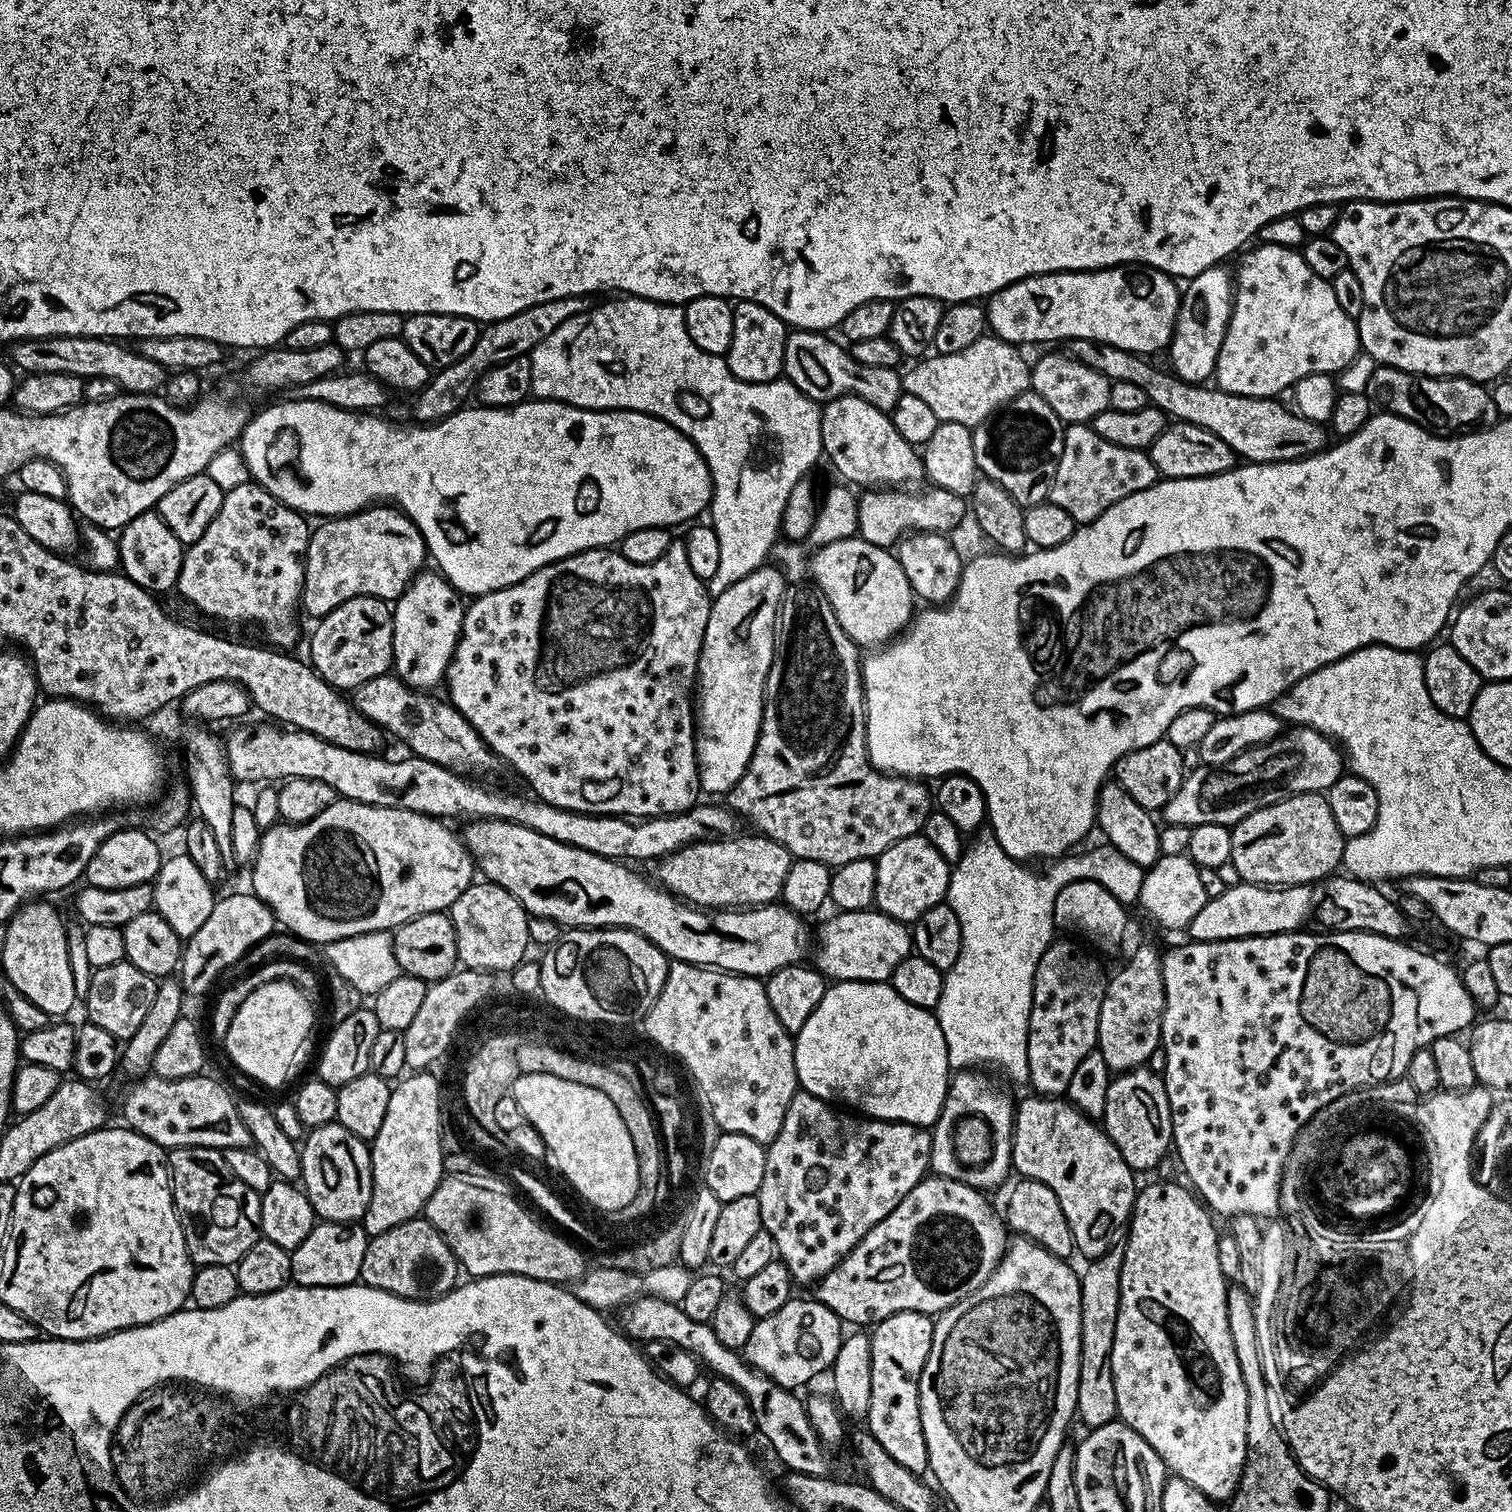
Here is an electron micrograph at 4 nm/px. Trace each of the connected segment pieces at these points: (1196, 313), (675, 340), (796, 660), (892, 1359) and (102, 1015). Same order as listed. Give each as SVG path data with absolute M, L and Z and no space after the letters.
M1224 266L1207 268L1202 274L1191 277L1183 285L1180 294L1180 309L1174 322L1172 340L1166 349L1172 363L1171 373L1191 384L1207 385L1216 375L1218 350L1222 350L1222 338L1232 313L1234 276Z
M612 298L609 304L597 303L589 312L578 314L574 318L562 322L554 334L542 338L538 346L530 353L532 361L532 391L533 397L541 400L557 400L563 404L573 404L575 408L592 408L596 412L607 412L609 410L623 410L625 412L645 412L651 416L656 416L659 420L665 420L670 426L674 426L682 434L694 442L694 446L702 454L702 458L708 463L708 470L712 473L712 503L710 505L710 523L718 534L719 561L718 570L714 573L714 578L706 582L709 597L715 598L722 594L734 582L746 578L754 570L765 567L768 555L772 552L772 547L776 544L776 535L779 537L784 523L784 511L786 502L790 498L790 490L800 480L809 475L808 471L816 464L816 459L821 459L824 447L822 446L822 422L820 421L821 405L812 400L798 386L794 386L787 378L777 378L770 382L746 382L738 378L730 370L727 359L724 356L706 354L690 338L686 330L683 307L674 304L660 304L656 300L642 300L639 298Z
M815 586L809 588L792 588L785 591L780 603L780 617L776 620L776 653L764 683L764 717L760 723L760 737L754 746L754 754L750 758L748 768L738 778L736 785L726 793L727 807L731 808L741 821L753 824L755 831L761 836L768 836L774 842L781 844L786 851L797 860L822 862L834 869L846 862L855 862L857 858L875 860L881 856L894 842L902 842L902 838L923 833L924 823L934 811L934 796L927 788L925 781L920 778L894 776L879 772L868 761L868 735L864 711L864 678L862 675L861 649L838 626L838 618L834 618L834 610L823 592Z
M899 1312L881 1320L870 1332L872 1385L866 1428L895 1462L917 1474L929 1471L926 1438L922 1434L920 1417L920 1375L926 1366L933 1338L934 1320L926 1312Z
M126 959L114 962L114 966L95 969L90 978L86 999L87 1019L94 1026L102 1026L102 1030L114 1034L117 1041L127 1042L134 1034L134 1030L138 1030L138 1026L142 1026L142 1021L146 1019L146 1013L154 1003L157 983L157 977L142 974L138 966L134 966Z

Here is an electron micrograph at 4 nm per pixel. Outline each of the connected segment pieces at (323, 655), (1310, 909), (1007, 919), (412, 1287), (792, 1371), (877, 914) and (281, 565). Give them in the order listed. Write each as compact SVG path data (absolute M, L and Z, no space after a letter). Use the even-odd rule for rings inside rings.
M359 596L342 602L330 614L319 617L312 641L308 648L312 651L310 663L327 684L337 690L351 690L370 682L370 678L383 676L393 667L392 608L385 601L373 596Z
M1245 884L1225 887L1218 898L1208 900L1194 914L1186 926L1193 941L1197 940L1241 940L1244 936L1277 936L1279 932L1295 932L1303 929L1304 924L1314 912L1313 889L1306 884L1291 886L1265 886L1263 884Z
M982 826L973 835L973 842L961 853L960 858L951 869L948 879L948 895L946 902L958 914L958 926L962 926L962 950L958 954L958 962L954 962L952 968L944 972L944 985L942 986L942 998L934 1009L937 1022L942 1026L942 1038L946 1038L946 1050L948 1051L948 1066L952 1070L992 1070L988 1068L1001 1068L1010 1079L1022 1086L1028 1084L1028 1023L1030 1022L1030 1006L1032 1005L1032 979L1034 970L1042 958L1042 954L1054 939L1054 925L1052 911L1057 882L1047 880L1044 876L1032 876L1031 867L1023 866L1012 856L1002 850L1001 844L996 838L996 833L991 827Z
M417 1218L369 1239L359 1283L407 1300L437 1300L457 1287L459 1276L462 1276L460 1263L442 1234L428 1219Z
M793 1298L774 1314L757 1319L754 1330L750 1330L750 1342L742 1349L742 1355L750 1366L766 1374L778 1386L789 1390L800 1390L803 1384L811 1382L831 1369L836 1361L842 1339L842 1321L824 1304L815 1298L799 1300Z
M879 910L866 912L837 911L820 928L820 945L816 948L815 967L829 981L861 980L871 984L891 981L898 962L913 955L912 934L903 920L890 918Z
M249 482L242 486L234 486L224 494L222 506L218 506L218 514L214 514L214 522L206 526L202 533L202 538L198 542L187 545L182 558L182 570L176 579L175 591L180 592L180 596L188 604L193 604L204 616L209 616L212 620L221 620L224 624L257 624L264 631L264 636L269 645L275 646L280 650L292 650L296 644L296 639L300 636L300 624L296 621L296 608L301 607L302 597L304 595L304 555L308 549L308 537L310 535L310 524L301 513L295 512L290 506L286 506L274 494L270 494L262 485Z

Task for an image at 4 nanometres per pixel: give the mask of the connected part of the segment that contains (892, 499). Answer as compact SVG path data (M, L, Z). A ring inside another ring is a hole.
M928 486L928 489L925 492L916 492L920 490L868 490L865 496L861 495L857 502L857 526L859 528L858 535L861 540L865 540L866 542L870 542L874 546L878 546L879 548L887 548L891 549L893 545L897 543L901 538L917 532L938 532L943 534L952 534L952 531L955 530L956 527L959 526L960 523L963 522L964 516L966 520L966 500L965 497L959 496L958 494L950 494L950 490L942 490L941 488L937 488L935 486Z

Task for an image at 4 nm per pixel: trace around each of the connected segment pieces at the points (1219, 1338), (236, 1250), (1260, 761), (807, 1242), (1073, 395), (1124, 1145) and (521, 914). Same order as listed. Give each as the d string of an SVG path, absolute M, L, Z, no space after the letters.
M1183 1183L1181 1184L1148 1184L1145 1188L1143 1185L1137 1191L1136 1200L1132 1203L1132 1214L1126 1225L1118 1322L1114 1326L1114 1350L1110 1354L1110 1366L1114 1370L1116 1415L1157 1451L1172 1476L1181 1476L1186 1482L1190 1482L1190 1486L1202 1490L1202 1494L1206 1494L1211 1500L1227 1502L1232 1499L1236 1487L1240 1485L1240 1475L1246 1462L1248 1395L1246 1386L1242 1382L1242 1370L1238 1370L1238 1354L1234 1354L1234 1341L1230 1338L1230 1318L1226 1318L1226 1298L1230 1284L1222 1274L1222 1266L1218 1266L1220 1236L1212 1225L1213 1217L1209 1209Z
M174 1148L167 1153L168 1161L168 1179L172 1185L172 1205L176 1208L176 1216L180 1219L180 1225L184 1231L184 1241L186 1242L186 1250L188 1256L192 1259L193 1265L202 1264L231 1264L235 1266L242 1258L242 1254L246 1254L246 1250L250 1250L250 1246L254 1246L254 1242L261 1239L260 1231L260 1198L261 1193L250 1190L250 1186L246 1186L246 1182L242 1182L242 1178L234 1178L234 1170L230 1170L230 1166L226 1166L226 1158L223 1151L218 1148Z
M1292 726L1281 731L1270 742L1259 744L1253 748L1247 748L1242 754L1238 754L1230 762L1213 767L1209 770L1204 766L1196 766L1184 777L1182 786L1174 798L1162 810L1162 816L1168 824L1227 824L1234 826L1242 818L1254 814L1254 810L1262 810L1266 806L1276 804L1288 796L1297 796L1303 792L1327 793L1334 782L1338 782L1340 776L1346 772L1346 756L1338 747L1331 736L1324 736L1318 730L1303 726Z
M803 1090L795 1092L790 1098L786 1118L782 1118L782 1130L778 1130L772 1143L767 1145L764 1154L766 1174L762 1174L762 1186L758 1193L760 1197L760 1223L763 1231L770 1233L774 1238L776 1255L786 1266L786 1270L790 1270L793 1281L797 1285L808 1284L808 1286L812 1286L827 1272L834 1270L834 1266L838 1266L838 1262L842 1262L842 1258L846 1258L846 1254L850 1254L850 1250L854 1250L854 1246L858 1246L858 1242L862 1242L864 1235L874 1226L878 1226L878 1222L882 1222L882 1218L889 1216L894 1210L894 1206L898 1206L898 1202L902 1202L902 1198L906 1198L906 1194L910 1194L910 1190L914 1190L916 1183L924 1179L930 1168L931 1153L932 1133L927 1128L919 1128L906 1122L873 1120L859 1114L849 1114L847 1111L833 1106L829 1101L819 1100L814 1094Z
M1067 351L1048 352L1037 358L1031 365L1031 391L1036 392L1046 401L1050 410L1058 414L1065 425L1087 424L1102 410L1106 410L1110 402L1111 383L1098 370L1090 370L1082 362L1078 362Z
M1141 1066L1139 1068L1131 1068L1128 1072L1121 1072L1110 1082L1110 1086L1106 1090L1106 1110L1102 1117L1102 1127L1107 1132L1109 1138L1114 1142L1114 1146L1118 1146L1118 1154L1122 1154L1125 1162L1132 1167L1133 1173L1141 1174L1140 1172L1148 1172L1151 1168L1156 1168L1164 1160L1164 1155L1169 1155L1170 1149L1173 1147L1172 1143L1172 1119L1170 1118L1170 1102L1166 1094L1166 1086L1163 1079L1159 1075L1156 1076L1151 1072L1151 1067Z
M473 882L452 904L450 909L456 958L465 969L489 972L491 974L511 973L523 964L529 955L529 915L523 906L502 886L491 882Z

